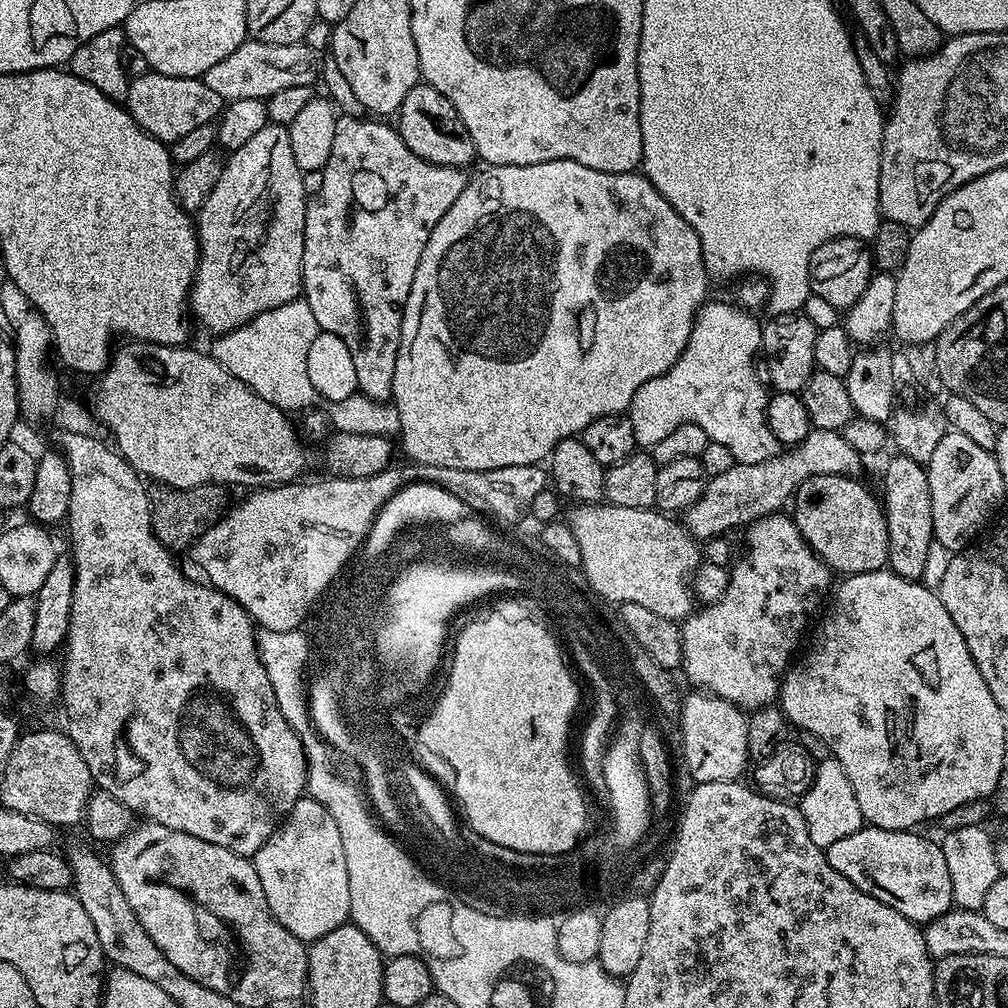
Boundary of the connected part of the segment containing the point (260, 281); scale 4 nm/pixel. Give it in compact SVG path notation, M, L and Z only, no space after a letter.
M270 122L250 142L225 159L222 178L218 178L218 186L210 190L210 198L206 198L195 221L196 234L200 237L200 264L192 282L190 308L193 313L196 311L196 320L202 327L209 328L212 334L223 334L266 310L286 306L286 302L301 295L307 209L303 172L294 162L288 129Z

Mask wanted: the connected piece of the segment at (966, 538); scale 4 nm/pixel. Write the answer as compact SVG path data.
M951 430L944 433L942 442L938 445L937 449L934 450L933 457L930 462L927 464L928 470L928 485L930 486L930 498L931 498L931 520L932 520L932 532L933 539L935 543L940 547L940 545L946 549L946 552L955 554L963 548L967 548L971 543L971 540L975 537L974 534L978 533L989 520L993 519L993 512L997 508L998 504L1001 502L1004 492L1006 492L1007 485L1002 482L1002 472L998 467L998 462L995 455L987 448L982 446L977 446L970 438L966 437L964 434L958 434Z

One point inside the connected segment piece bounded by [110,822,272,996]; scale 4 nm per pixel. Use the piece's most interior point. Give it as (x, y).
(171, 879)

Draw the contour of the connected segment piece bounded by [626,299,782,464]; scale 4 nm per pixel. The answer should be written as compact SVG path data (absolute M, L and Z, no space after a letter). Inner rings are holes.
M714 300L706 302L697 312L696 324L692 327L686 350L682 350L678 362L674 362L674 366L670 366L666 374L650 378L650 382L642 385L638 394L634 394L632 405L629 406L626 415L634 426L634 438L641 449L650 450L658 442L662 442L666 434L678 430L678 426L693 424L706 430L711 443L726 446L726 450L734 454L737 464L766 462L779 456L782 446L778 438L774 438L768 425L765 401L770 395L769 389L764 389L760 385L760 380L756 377L756 368L752 365L756 351L759 353L762 348L762 324L752 317L755 315L751 311L735 303L723 304L720 300Z

